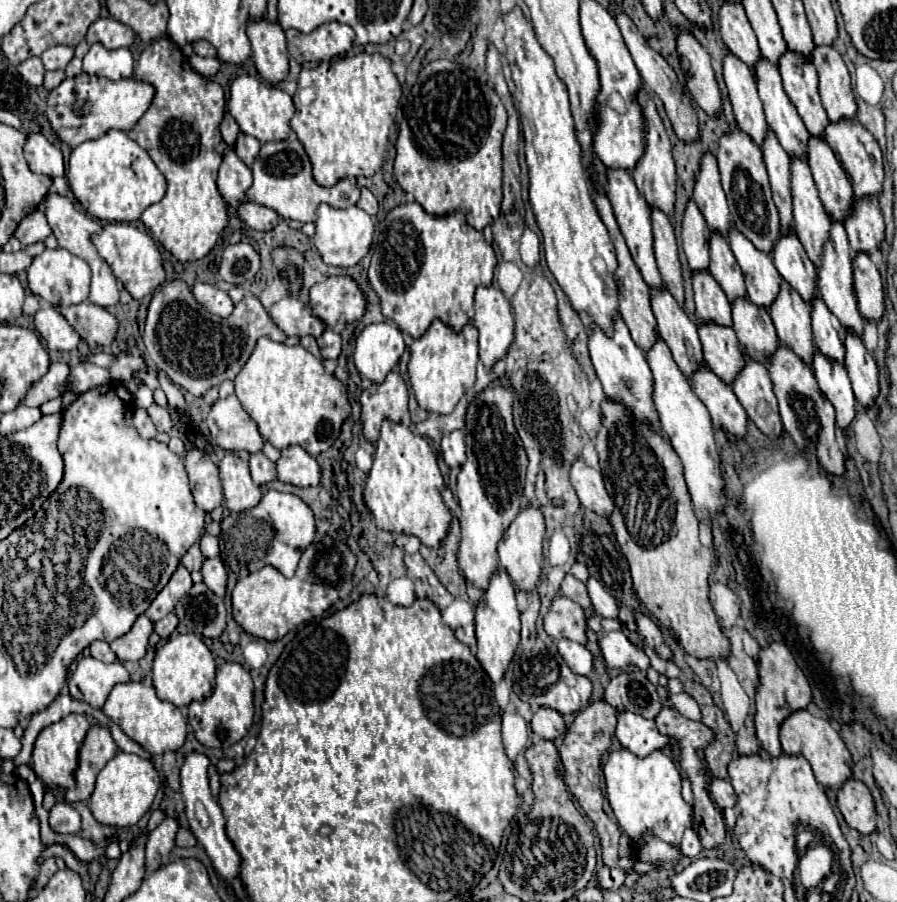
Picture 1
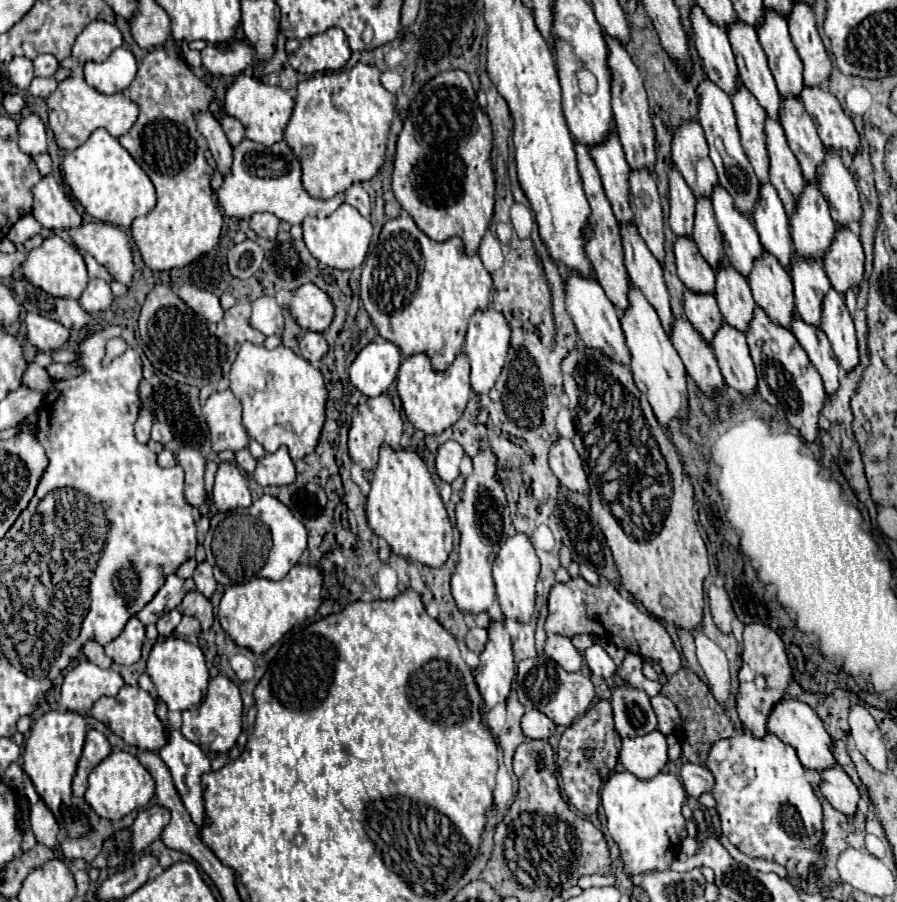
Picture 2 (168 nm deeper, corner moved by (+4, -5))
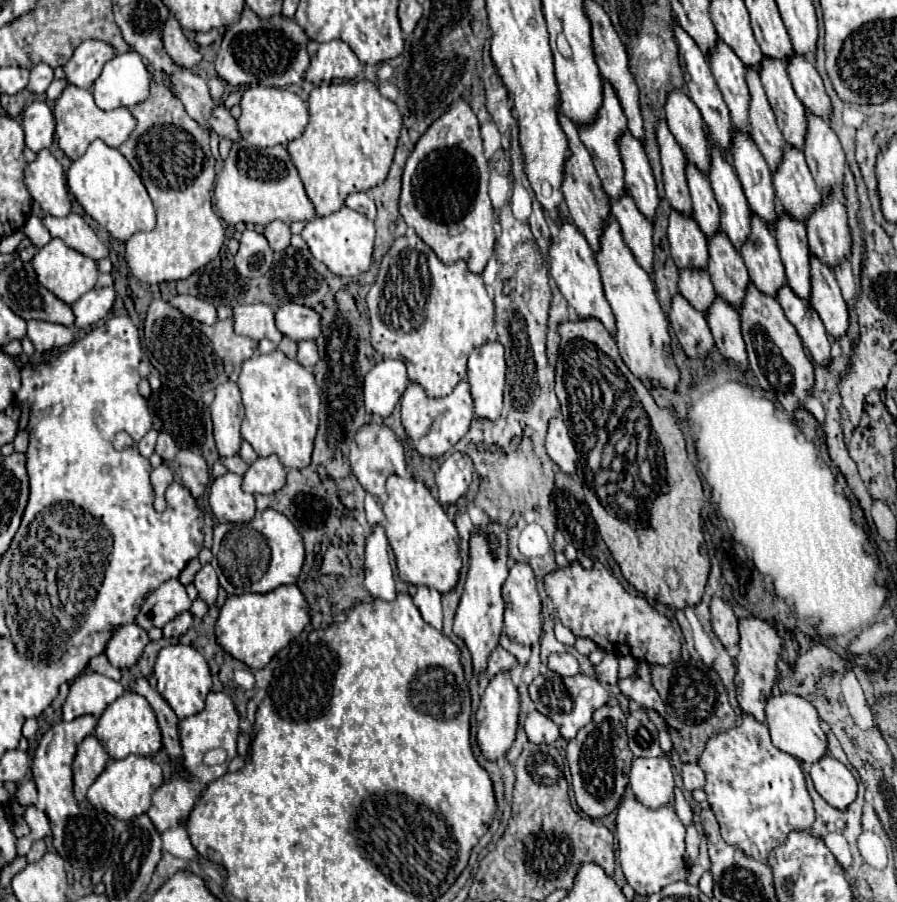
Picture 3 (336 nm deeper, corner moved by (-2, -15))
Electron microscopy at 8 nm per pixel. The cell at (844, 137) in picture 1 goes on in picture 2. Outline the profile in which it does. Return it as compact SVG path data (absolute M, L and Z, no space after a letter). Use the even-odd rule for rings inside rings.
M804 85L800 99L810 113L824 145L832 145L836 151L844 149L850 155L860 149L860 139L852 119L842 111L838 99L826 87Z

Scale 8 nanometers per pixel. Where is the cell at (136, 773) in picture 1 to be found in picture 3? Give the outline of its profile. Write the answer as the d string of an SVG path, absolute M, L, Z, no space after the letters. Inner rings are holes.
M130 755L126 759L108 763L104 773L88 789L88 801L96 809L102 809L102 811L110 813L112 817L128 821L128 819L134 819L134 817L148 811L148 807L152 803L152 793L158 791L160 785L162 785L162 769L160 769L160 765L156 765L148 757Z

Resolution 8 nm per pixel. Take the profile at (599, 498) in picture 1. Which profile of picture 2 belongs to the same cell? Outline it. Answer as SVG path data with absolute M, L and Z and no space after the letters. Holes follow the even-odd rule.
M558 437L550 447L548 461L550 461L550 469L564 487L576 489L578 493L588 493L588 481L582 467L582 459L576 453L570 439Z

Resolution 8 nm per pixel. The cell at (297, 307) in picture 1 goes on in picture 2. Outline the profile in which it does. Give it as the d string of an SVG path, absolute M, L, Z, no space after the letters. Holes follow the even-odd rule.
M264 295L264 297L258 297L256 301L252 301L250 325L264 335L282 335L284 317L282 317L282 309L276 305L274 297Z

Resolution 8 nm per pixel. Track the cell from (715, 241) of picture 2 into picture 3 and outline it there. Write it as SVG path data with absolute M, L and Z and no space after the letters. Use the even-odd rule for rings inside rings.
M688 165L686 167L686 177L688 177L688 187L690 187L690 195L692 195L692 205L694 205L694 219L698 223L698 227L702 227L702 233L710 239L710 235L714 235L714 231L718 231L720 223L720 207L714 199L710 181L694 167Z

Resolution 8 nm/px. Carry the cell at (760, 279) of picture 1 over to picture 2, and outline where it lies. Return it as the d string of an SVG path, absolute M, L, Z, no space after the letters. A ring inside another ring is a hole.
M722 185L714 187L710 199L722 233L724 255L736 269L740 269L740 273L744 273L744 277L748 277L748 265L752 265L752 257L762 249L756 227L750 217L734 205L732 195Z

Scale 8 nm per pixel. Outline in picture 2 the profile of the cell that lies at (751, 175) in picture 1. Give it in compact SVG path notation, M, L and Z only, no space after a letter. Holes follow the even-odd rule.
M704 79L698 89L698 121L706 133L706 141L710 147L710 159L718 171L718 181L724 185L742 213L752 215L752 205L760 193L760 181L756 173L752 173L752 165L748 165L748 157L744 157L744 149L740 145L740 135L736 129L736 117L732 117L732 105L728 105L728 95L710 79Z

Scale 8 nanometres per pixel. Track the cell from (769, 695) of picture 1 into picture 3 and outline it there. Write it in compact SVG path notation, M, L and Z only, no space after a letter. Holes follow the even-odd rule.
M742 619L738 623L740 629L740 653L736 657L736 691L738 691L738 703L746 715L754 715L760 723L766 719L764 707L768 697L774 693L774 687L778 683L778 659L784 647L782 637L778 631L760 619Z

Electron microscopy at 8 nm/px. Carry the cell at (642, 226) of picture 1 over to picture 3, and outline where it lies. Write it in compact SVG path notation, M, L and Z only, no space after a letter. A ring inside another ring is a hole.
M604 81L604 103L598 113L598 119L590 125L582 125L578 131L580 131L582 143L592 155L592 161L594 161L594 167L598 171L604 191L608 193L610 199L618 199L618 195L622 195L624 191L624 171L622 171L622 157L618 155L618 139L622 139L622 135L626 133L626 117L614 89L606 81Z

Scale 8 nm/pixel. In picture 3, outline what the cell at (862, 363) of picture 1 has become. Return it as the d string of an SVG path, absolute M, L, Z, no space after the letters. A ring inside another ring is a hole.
M812 255L810 261L812 267L812 297L810 305L818 311L826 331L834 337L840 339L848 333L848 305L842 299L838 281L834 273Z

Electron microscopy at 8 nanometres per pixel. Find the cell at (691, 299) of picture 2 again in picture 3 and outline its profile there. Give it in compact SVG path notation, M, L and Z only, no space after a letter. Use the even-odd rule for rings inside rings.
M680 269L680 283L678 283L680 295L696 309L706 313L706 307L714 303L714 287L708 277L708 271L696 271L696 269Z

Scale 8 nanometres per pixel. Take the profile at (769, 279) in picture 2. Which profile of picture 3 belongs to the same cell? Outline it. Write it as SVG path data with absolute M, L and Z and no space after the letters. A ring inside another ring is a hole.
M752 215L752 235L740 249L740 255L758 291L766 291L766 295L778 297L778 287L786 283L786 273L774 233L756 215Z

